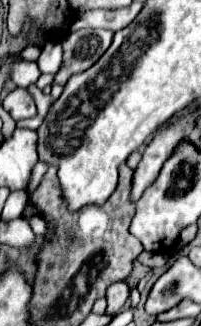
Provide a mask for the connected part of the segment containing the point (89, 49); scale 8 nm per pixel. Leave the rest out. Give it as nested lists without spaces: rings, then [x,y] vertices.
[[[81,29],[67,33],[61,39],[63,45],[63,65],[55,75],[55,83],[65,85],[75,73],[89,69],[111,45],[113,31],[109,29]]]

